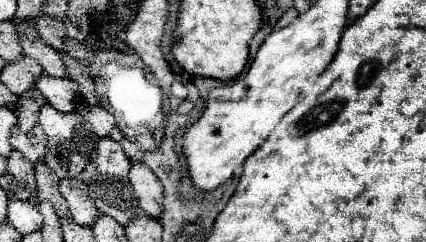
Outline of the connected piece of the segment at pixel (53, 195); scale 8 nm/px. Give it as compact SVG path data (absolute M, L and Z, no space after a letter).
M41 161L35 165L35 177L37 177L37 197L35 197L35 205L39 205L41 201L49 201L57 215L61 219L71 217L67 201L63 199L63 195L59 193L59 177L55 177L55 173L51 173L51 169Z

